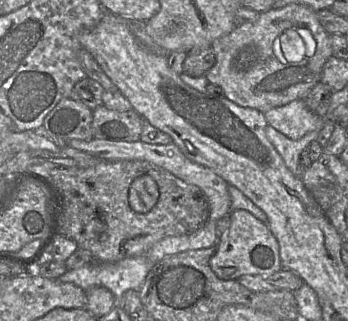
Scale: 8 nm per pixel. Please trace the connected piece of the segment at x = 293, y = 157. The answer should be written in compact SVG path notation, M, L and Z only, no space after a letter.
M267 124L265 129L268 140L282 157L286 167L294 174L300 164L299 158L302 151L307 150L308 145L317 139L320 130L314 130L298 140L292 140L275 128Z

